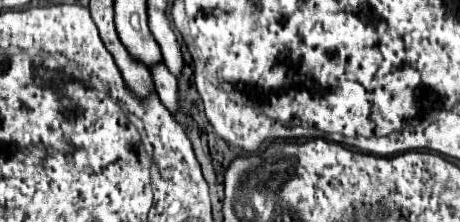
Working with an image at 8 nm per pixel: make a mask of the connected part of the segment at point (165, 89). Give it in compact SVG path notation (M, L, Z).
M159 63L159 65L151 67L151 75L153 75L155 89L157 89L157 95L159 95L161 103L171 111L171 115L175 115L177 109L179 109L177 79L169 73L169 69L165 67L165 63Z

